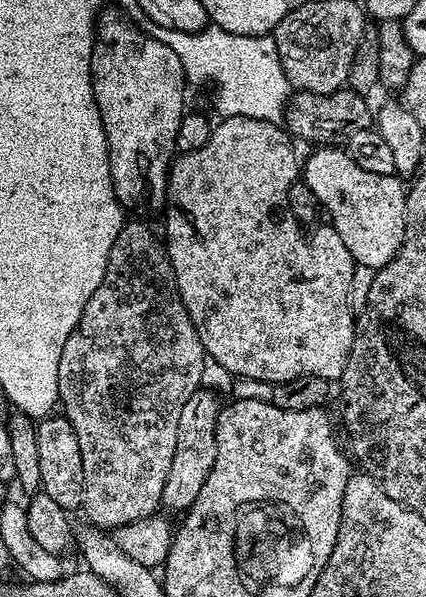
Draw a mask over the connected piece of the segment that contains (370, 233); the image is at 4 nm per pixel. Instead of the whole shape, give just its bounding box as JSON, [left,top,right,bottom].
[304,146,406,270]

